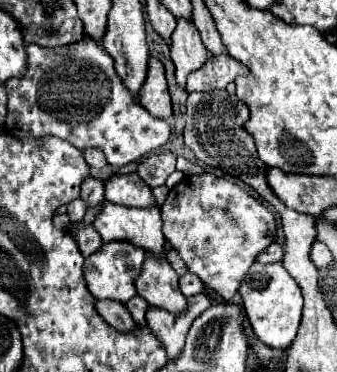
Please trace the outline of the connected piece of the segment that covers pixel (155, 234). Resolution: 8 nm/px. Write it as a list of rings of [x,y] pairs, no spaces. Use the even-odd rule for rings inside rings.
[[[105,203],[93,221],[103,243],[125,241],[145,249],[155,259],[165,259],[165,235],[161,231],[159,209],[127,209],[123,205]]]

